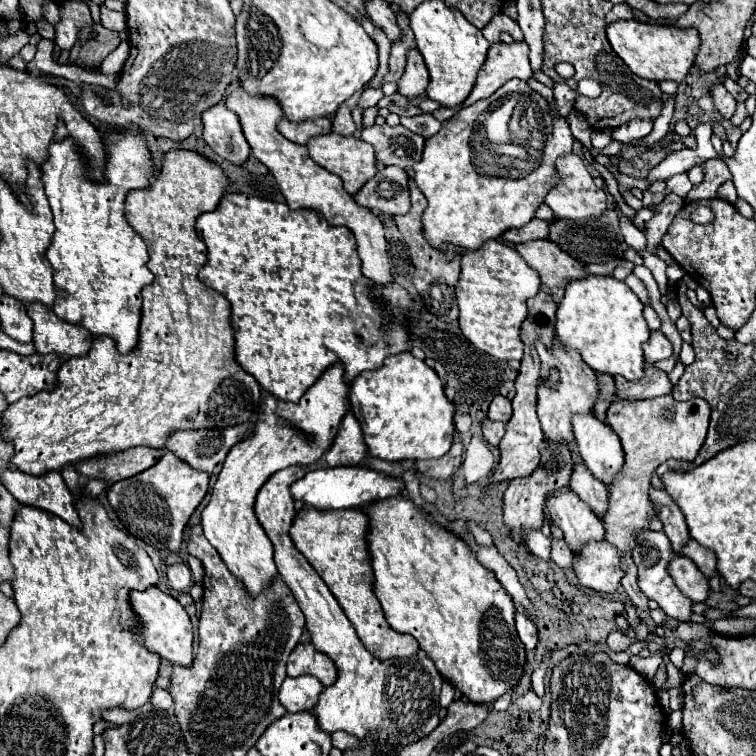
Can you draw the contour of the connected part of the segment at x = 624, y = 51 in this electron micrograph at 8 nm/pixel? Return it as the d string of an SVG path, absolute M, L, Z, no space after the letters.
M618 20L606 26L606 38L612 50L624 60L624 64L640 78L646 80L674 80L682 82L694 64L700 40L696 28L676 28L662 24L644 24L636 20Z

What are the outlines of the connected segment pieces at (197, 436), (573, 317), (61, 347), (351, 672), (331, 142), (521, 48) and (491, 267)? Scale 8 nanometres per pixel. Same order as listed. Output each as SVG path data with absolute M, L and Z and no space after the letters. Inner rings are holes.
M236 424L222 430L178 430L166 440L166 450L174 452L180 460L188 462L196 470L208 474L220 470L226 454L234 444L244 440L248 434L248 424Z
M586 276L568 282L556 312L556 336L566 348L578 350L592 370L610 376L620 374L626 380L640 380L644 376L642 342L650 336L642 312L642 302L626 282L612 276Z
M28 304L28 316L34 320L34 346L40 354L58 354L64 358L84 356L90 350L92 334L86 328L60 320L44 304Z
M290 466L272 474L268 482L262 486L262 490L258 492L256 516L262 528L266 530L270 542L274 544L274 562L278 574L290 586L306 616L306 628L310 632L312 644L320 652L330 656L338 668L338 680L332 686L324 688L314 708L316 720L320 728L328 734L336 730L344 730L356 736L358 740L362 740L366 732L378 734L386 730L388 736L402 746L416 742L426 734L430 734L440 724L438 696L444 680L436 672L434 662L430 662L430 658L426 658L422 652L398 660L398 676L386 676L392 674L390 668L394 666L394 660L386 660L386 662L378 660L364 648L356 630L352 628L350 620L342 612L336 598L330 594L324 580L316 574L316 570L308 564L308 560L294 548L288 534L292 520L296 516L290 486L302 476L304 476L302 466Z
M330 132L330 134L324 134L324 136L314 136L312 140L308 140L306 148L308 148L308 152L310 152L310 158L312 158L318 166L322 166L322 168L326 168L328 172L332 172L332 174L336 174L336 176L342 178L344 190L346 190L348 194L352 194L352 196L364 186L366 180L370 180L370 178L376 174L374 148L372 148L368 142L364 142L364 140L356 138L356 136L342 136L342 134Z
M492 44L484 60L484 68L480 68L480 76L476 78L476 88L472 88L468 100L464 100L462 106L470 106L482 98L490 98L504 82L512 78L532 78L532 68L528 62L528 44Z
M500 240L484 242L474 252L460 258L462 272L456 284L456 300L460 306L460 330L470 344L498 360L522 360L524 344L520 340L520 324L528 316L526 300L540 290L540 276L524 262L524 258Z

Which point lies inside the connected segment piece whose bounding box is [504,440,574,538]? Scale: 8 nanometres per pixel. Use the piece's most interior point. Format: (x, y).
(524, 500)

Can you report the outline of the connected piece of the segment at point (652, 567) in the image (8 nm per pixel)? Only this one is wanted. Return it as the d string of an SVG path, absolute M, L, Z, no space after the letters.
M652 530L634 532L634 536L636 536L636 542L638 544L632 550L632 560L638 566L638 586L640 586L640 590L650 600L656 600L658 606L670 618L676 618L680 622L688 622L690 616L692 616L692 600L680 592L680 588L674 584L672 576L666 570L666 562L670 562L676 556L674 550L672 550L672 544L668 540L668 536L664 536L664 532L652 532Z

